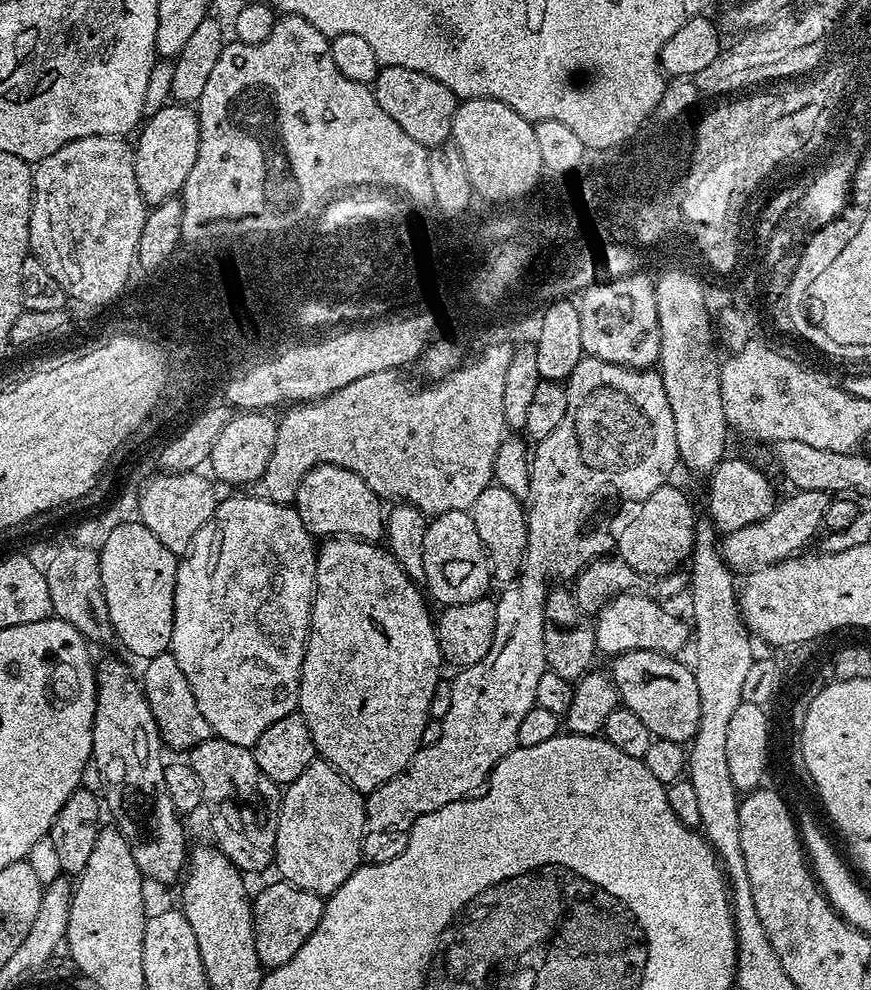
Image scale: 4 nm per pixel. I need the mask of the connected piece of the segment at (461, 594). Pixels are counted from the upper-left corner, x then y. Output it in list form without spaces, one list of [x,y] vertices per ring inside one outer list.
[[[443,512],[429,519],[426,538],[422,538],[422,566],[423,583],[428,584],[427,595],[431,599],[433,596],[440,606],[481,600],[489,595],[492,569],[488,566],[482,538],[478,538],[478,529],[468,512]]]

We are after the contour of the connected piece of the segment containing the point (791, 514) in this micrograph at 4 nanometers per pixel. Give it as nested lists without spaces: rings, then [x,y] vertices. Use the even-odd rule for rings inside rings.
[[[796,490],[779,501],[771,514],[754,522],[750,526],[742,526],[742,530],[727,533],[719,541],[720,554],[729,569],[737,570],[743,564],[755,565],[757,562],[775,562],[785,556],[792,556],[801,551],[800,548],[821,527],[826,506],[830,506],[833,497],[822,490]]]

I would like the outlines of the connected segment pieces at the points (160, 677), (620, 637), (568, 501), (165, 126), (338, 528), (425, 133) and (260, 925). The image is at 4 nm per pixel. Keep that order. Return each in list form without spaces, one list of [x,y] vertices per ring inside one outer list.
[[[171,651],[163,652],[147,660],[143,667],[144,697],[148,699],[148,705],[156,719],[163,747],[183,753],[213,739],[210,722],[202,718],[202,710],[198,710],[198,702],[194,702],[194,690],[190,690],[190,682],[186,682],[186,674],[182,674],[182,666],[178,666],[178,658],[174,658]]]
[[[629,590],[611,599],[604,600],[595,613],[596,646],[601,653],[616,655],[630,650],[654,650],[668,656],[676,656],[690,644],[690,624],[687,619],[679,620],[672,612],[667,612],[656,600],[639,596],[639,591]]]
[[[585,355],[569,374],[566,387],[566,418],[558,422],[558,427],[549,436],[539,440],[530,456],[532,481],[526,497],[528,545],[519,576],[501,591],[504,592],[501,596],[495,597],[494,642],[490,642],[490,650],[486,650],[486,658],[482,658],[482,662],[461,668],[455,673],[456,677],[451,677],[450,710],[446,710],[442,720],[442,735],[438,742],[434,742],[434,746],[419,748],[406,770],[367,793],[364,822],[369,833],[403,833],[411,829],[413,822],[422,818],[422,814],[430,814],[450,802],[471,797],[485,787],[497,762],[517,747],[522,717],[536,707],[538,681],[546,670],[542,634],[544,598],[550,587],[548,576],[575,578],[587,564],[611,553],[630,512],[624,504],[635,506],[646,502],[654,490],[673,479],[672,471],[678,468],[680,455],[674,434],[674,414],[670,414],[666,386],[659,371],[633,368],[627,363],[612,363],[602,357]]]
[[[169,102],[143,121],[136,138],[134,174],[138,174],[138,190],[142,190],[144,203],[155,206],[172,197],[179,197],[183,193],[186,178],[190,178],[194,158],[198,158],[199,115],[187,104]]]
[[[315,464],[296,491],[294,507],[298,518],[316,538],[355,536],[357,540],[379,541],[384,536],[384,513],[381,497],[356,472],[337,464]]]
[[[386,64],[380,69],[374,91],[378,106],[382,106],[382,110],[386,110],[386,114],[390,114],[390,118],[394,118],[394,122],[398,122],[398,126],[402,126],[402,130],[414,138],[414,142],[429,150],[449,143],[458,97],[442,86],[442,82],[418,70],[406,70],[406,66]]]
[[[275,882],[268,884],[260,893],[255,893],[252,900],[252,921],[254,922],[254,938],[261,965],[271,970],[288,964],[294,954],[314,934],[314,930],[320,924],[324,913],[324,900],[301,888],[295,888],[292,884]]]

